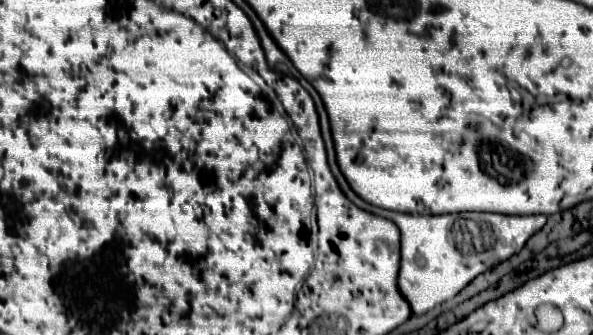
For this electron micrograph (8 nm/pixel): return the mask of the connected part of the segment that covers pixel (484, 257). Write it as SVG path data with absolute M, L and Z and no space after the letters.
M338 183L338 185L354 205L358 205L360 209L370 211L374 215L386 217L386 219L390 219L390 221L394 221L398 225L398 229L402 233L402 261L400 261L398 285L400 285L400 291L404 293L404 297L408 299L414 315L424 315L424 313L432 311L436 305L442 305L444 301L456 297L472 279L476 279L478 275L482 275L488 269L496 267L498 263L510 259L512 255L516 255L526 245L526 241L546 225L544 215L518 217L518 215L500 215L500 213L454 213L454 215L408 215L408 213L396 213L396 211L380 209L380 207L374 207L374 205L362 201L350 189L348 183Z

